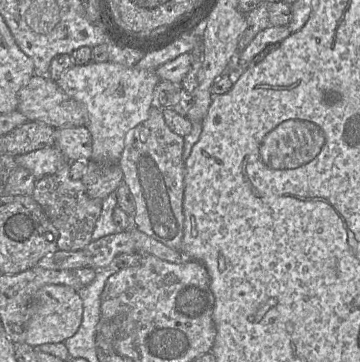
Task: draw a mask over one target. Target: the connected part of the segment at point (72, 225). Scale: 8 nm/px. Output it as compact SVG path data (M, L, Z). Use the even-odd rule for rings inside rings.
M69 165L56 173L36 181L31 195L59 232L58 250L77 251L84 249L92 239L96 222L101 214L102 199L91 198L81 179L70 177Z

